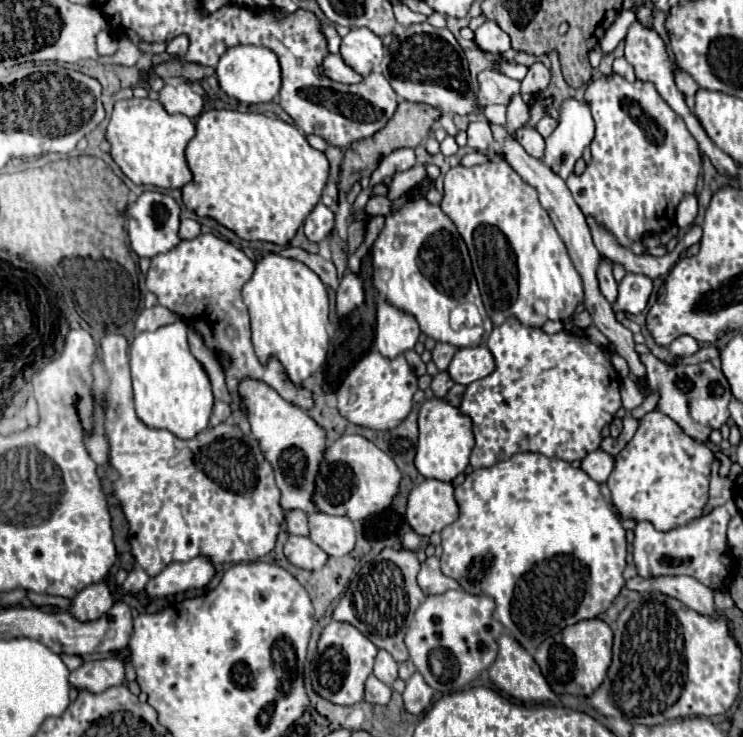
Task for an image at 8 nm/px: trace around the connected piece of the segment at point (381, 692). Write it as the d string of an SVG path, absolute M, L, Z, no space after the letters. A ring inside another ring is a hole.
M371 674L365 684L365 700L369 704L387 704L391 700L391 688Z

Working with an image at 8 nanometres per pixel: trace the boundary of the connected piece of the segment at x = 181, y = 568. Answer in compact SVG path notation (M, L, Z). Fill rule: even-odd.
M195 556L189 562L173 562L163 572L153 576L147 584L147 594L169 596L191 588L205 588L215 576L215 564L207 556Z

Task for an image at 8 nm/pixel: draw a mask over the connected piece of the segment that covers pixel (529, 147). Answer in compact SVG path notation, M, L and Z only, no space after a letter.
M519 128L515 132L515 136L517 136L517 142L525 148L527 154L531 154L533 158L539 158L539 160L543 158L543 154L545 154L545 140L535 128Z

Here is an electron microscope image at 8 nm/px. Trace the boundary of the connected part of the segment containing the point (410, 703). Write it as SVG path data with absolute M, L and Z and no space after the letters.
M415 672L409 680L407 680L407 686L405 686L405 692L403 692L403 702L405 702L405 710L409 714L421 714L423 710L429 708L433 700L433 690L425 684L423 676L419 672Z

